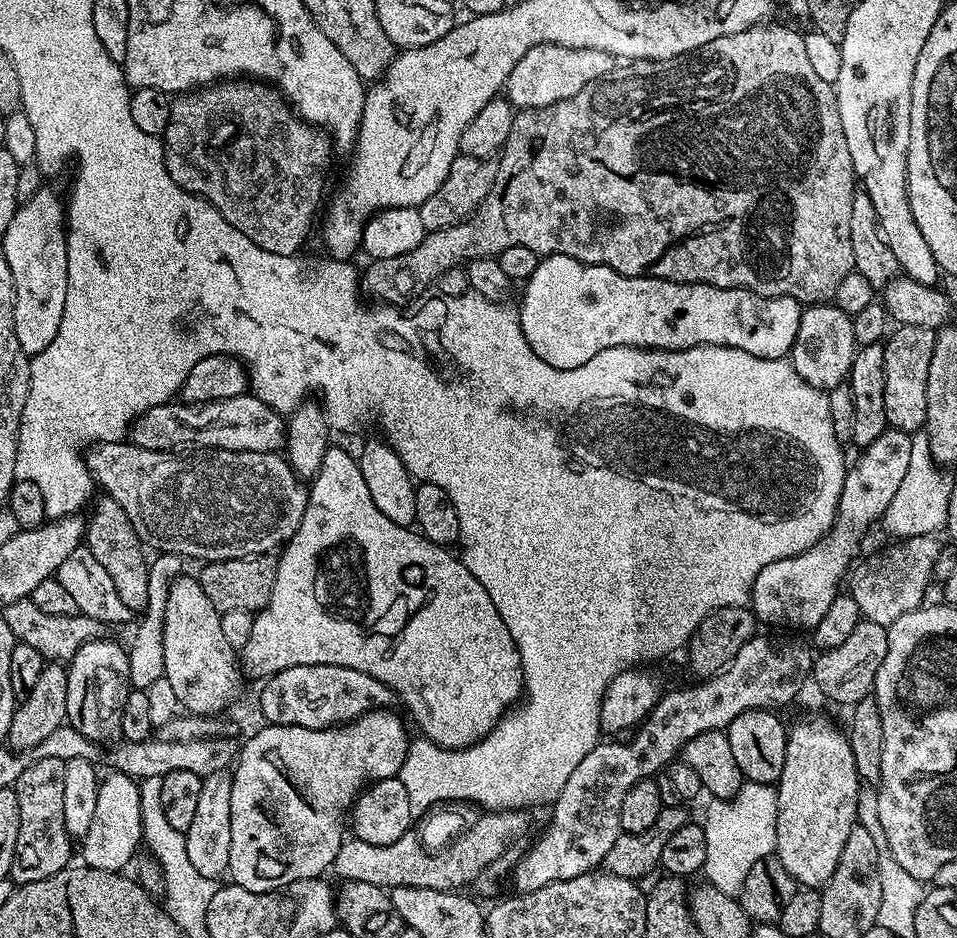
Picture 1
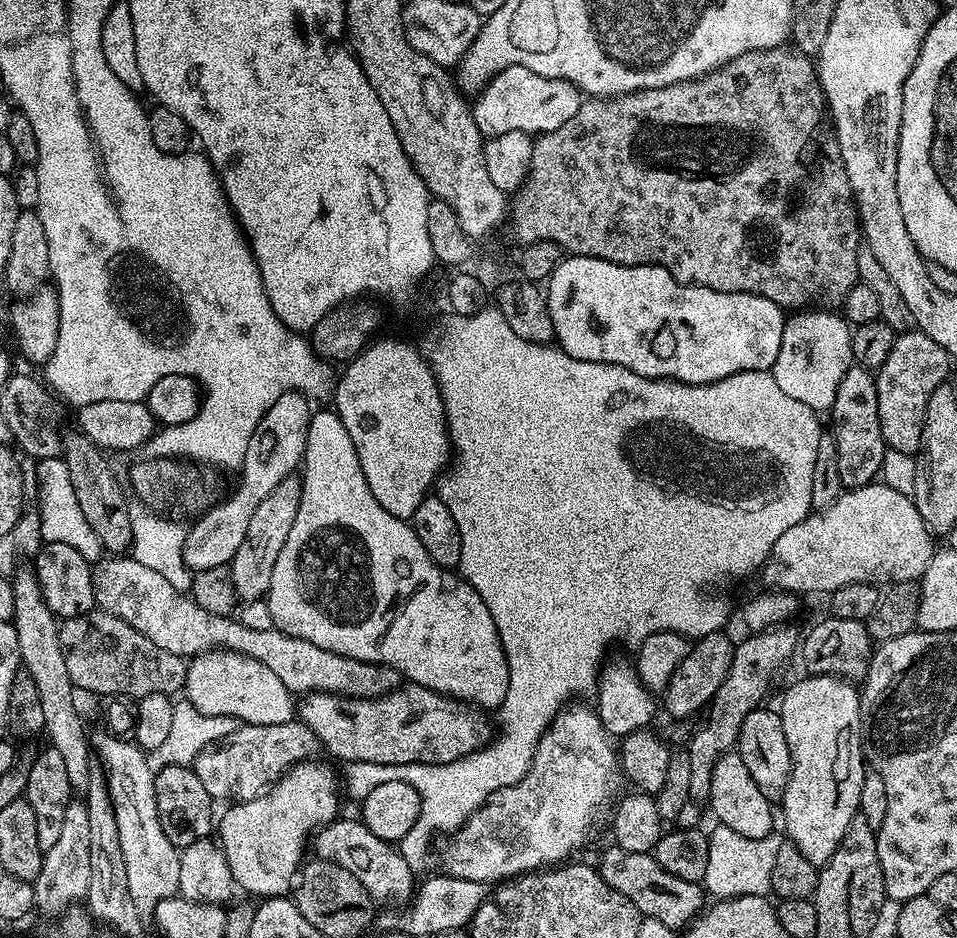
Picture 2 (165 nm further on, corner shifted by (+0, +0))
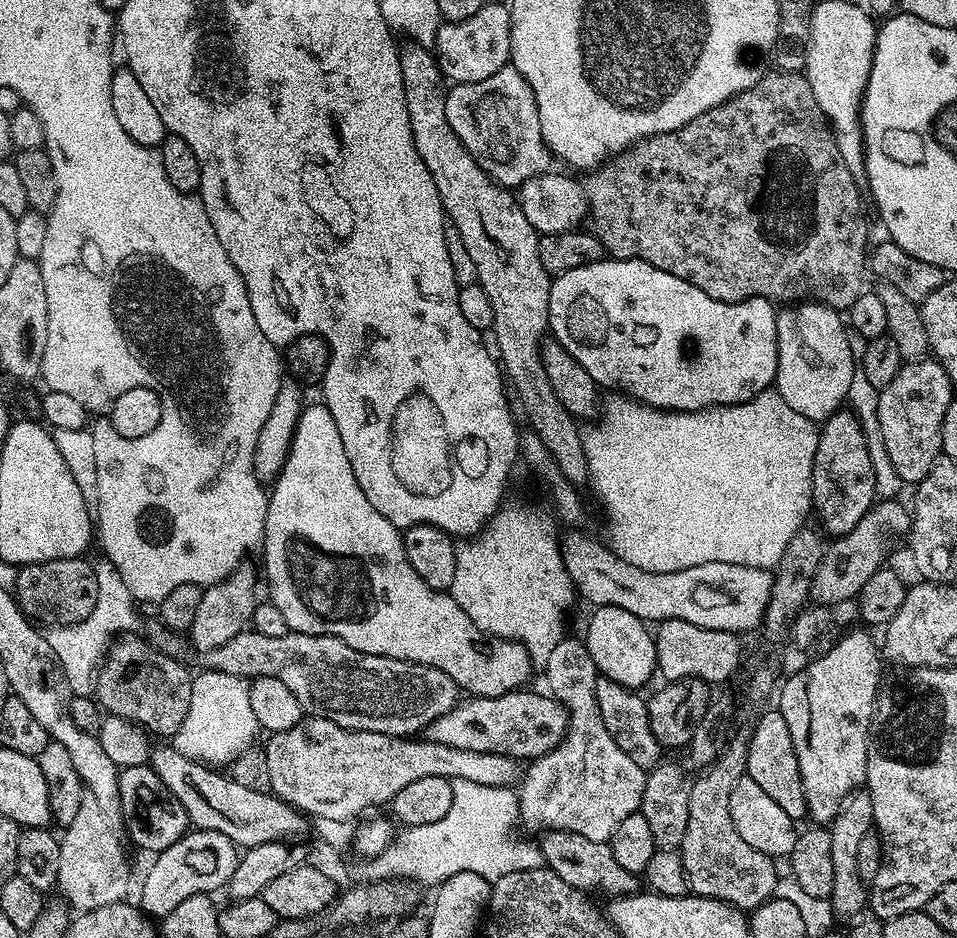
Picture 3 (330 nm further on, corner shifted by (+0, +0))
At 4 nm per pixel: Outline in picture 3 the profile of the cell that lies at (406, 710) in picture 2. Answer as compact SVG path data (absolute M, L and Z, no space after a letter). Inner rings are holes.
M517 690L507 692L501 696L472 696L461 699L450 711L442 714L440 718L434 718L424 729L423 739L430 742L438 742L442 746L456 746L458 750L476 750L489 752L490 754L502 754L512 756L521 762L531 762L538 756L544 756L554 746L558 746L568 733L568 711L564 705L551 694L540 692L528 692L529 690Z

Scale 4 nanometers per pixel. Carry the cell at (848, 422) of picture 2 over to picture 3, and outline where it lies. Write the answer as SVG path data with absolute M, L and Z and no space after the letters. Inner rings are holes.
M841 410L836 412L827 420L823 421L818 428L818 450L814 450L814 470L812 471L812 508L814 509L814 516L818 521L819 527L823 529L829 537L835 538L837 536L844 536L850 530L854 530L854 526L858 526L858 522L862 522L862 518L872 508L873 504L877 503L878 497L875 492L875 478L874 478L874 462L871 461L870 450L867 446L866 434L863 432L863 426L860 424L859 418L852 410Z

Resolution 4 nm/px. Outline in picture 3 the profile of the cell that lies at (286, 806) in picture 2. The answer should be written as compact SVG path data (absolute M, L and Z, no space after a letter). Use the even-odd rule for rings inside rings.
M201 828L189 830L178 842L174 842L174 846L166 846L166 850L155 853L153 860L156 861L149 866L144 876L144 885L140 888L139 907L149 917L163 918L170 910L174 910L174 906L178 906L178 902L186 902L186 898L216 894L234 874L237 859L237 845L226 838L226 834Z

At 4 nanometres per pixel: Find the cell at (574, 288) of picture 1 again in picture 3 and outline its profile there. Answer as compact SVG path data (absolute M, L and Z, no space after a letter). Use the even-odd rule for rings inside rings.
M605 258L578 266L578 270L566 270L566 274L552 280L550 290L550 306L548 307L548 322L551 335L565 348L570 355L594 378L601 389L619 390L623 395L648 404L651 408L663 408L669 412L697 412L703 408L721 408L723 404L741 404L753 398L760 392L769 391L773 387L778 366L778 346L776 345L776 317L778 315L773 301L754 298L739 300L737 304L727 304L725 300L710 298L698 286L686 282L682 278L674 278L674 274L666 274L666 270L658 270L641 260L614 260Z

